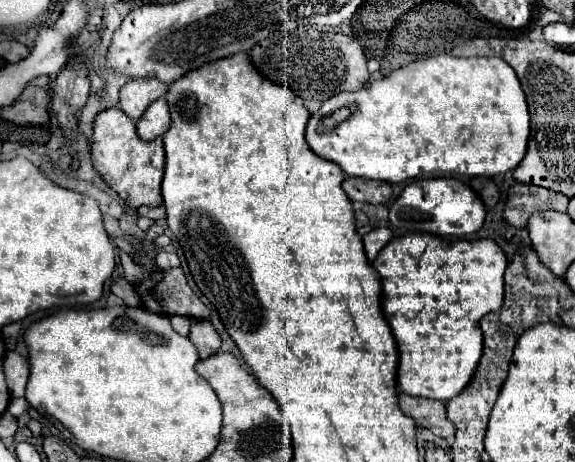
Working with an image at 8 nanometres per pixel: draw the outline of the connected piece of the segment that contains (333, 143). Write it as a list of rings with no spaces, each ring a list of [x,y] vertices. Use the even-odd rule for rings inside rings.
[[[439,54],[411,62],[357,92],[341,92],[329,98],[319,112],[311,114],[305,136],[317,156],[339,164],[347,176],[385,182],[403,182],[420,174],[427,178],[438,172],[497,176],[513,170],[523,160],[529,112],[521,84],[503,58]]]

